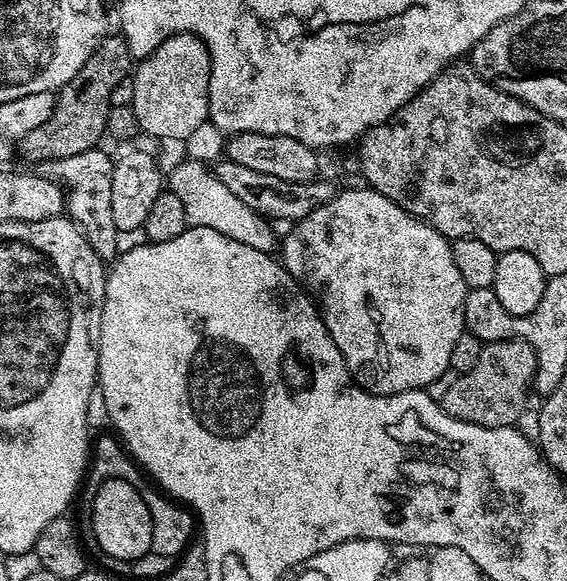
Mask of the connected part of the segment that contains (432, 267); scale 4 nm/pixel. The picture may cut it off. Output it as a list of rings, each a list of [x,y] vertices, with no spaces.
[[[365,189],[366,191],[339,190],[333,199],[327,204],[313,209],[312,213],[298,220],[291,226],[286,240],[281,240],[280,254],[281,266],[285,267],[286,274],[292,276],[295,281],[302,284],[303,288],[316,300],[320,308],[323,321],[326,322],[328,333],[340,349],[344,357],[346,367],[354,377],[355,383],[363,387],[365,391],[371,391],[374,395],[395,395],[405,391],[421,391],[429,388],[432,381],[436,381],[444,372],[451,370],[452,351],[463,332],[466,331],[466,297],[468,288],[464,277],[457,265],[454,256],[454,248],[451,240],[439,233],[435,227],[425,223],[423,219],[417,219],[409,211],[405,211],[400,205],[396,205],[388,197],[384,197],[378,191]]]

